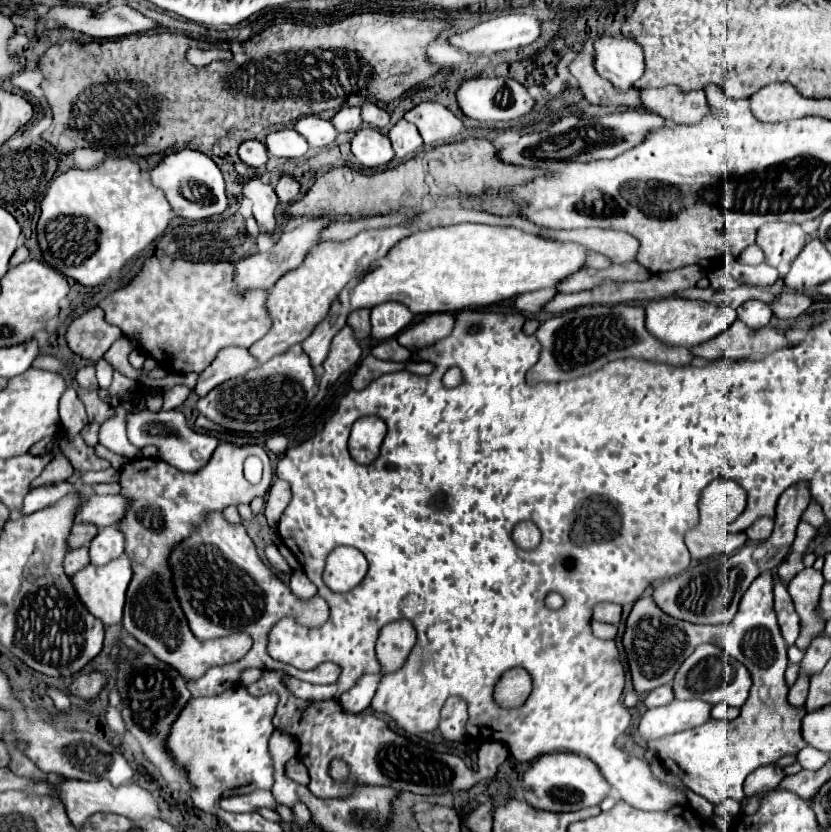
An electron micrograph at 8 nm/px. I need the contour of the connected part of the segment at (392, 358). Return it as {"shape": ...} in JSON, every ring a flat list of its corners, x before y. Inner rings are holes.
{"shape":[[392,338,392,340,380,342,380,344,372,350,372,356,378,358,378,360,388,360,388,362,406,362,406,360,408,360,408,348,400,346,400,344,396,342,396,338]]}

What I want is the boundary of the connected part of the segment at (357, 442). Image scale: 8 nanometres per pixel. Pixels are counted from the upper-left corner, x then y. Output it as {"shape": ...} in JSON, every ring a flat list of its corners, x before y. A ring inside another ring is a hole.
{"shape":[[366,416,354,422,348,450,358,464,370,464,380,454,380,444,386,436,386,424,376,416]]}

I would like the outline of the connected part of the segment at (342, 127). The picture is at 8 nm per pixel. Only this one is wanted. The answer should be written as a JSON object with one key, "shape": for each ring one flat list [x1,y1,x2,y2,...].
{"shape":[[342,108,334,114,332,124,338,132,356,132,362,126,362,118,360,118,360,108]]}

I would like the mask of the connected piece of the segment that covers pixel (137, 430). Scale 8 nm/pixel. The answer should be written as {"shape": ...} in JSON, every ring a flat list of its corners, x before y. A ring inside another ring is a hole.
{"shape":[[170,410,170,412,130,412,126,416,126,428,128,428,128,440,138,446,150,446,154,444,158,448,158,456,168,462,170,466,182,470,182,472,196,472,202,466,208,464,208,460,212,458,219,440,213,436,206,436,206,434,198,434,192,428,188,428,186,418,180,410]]}

